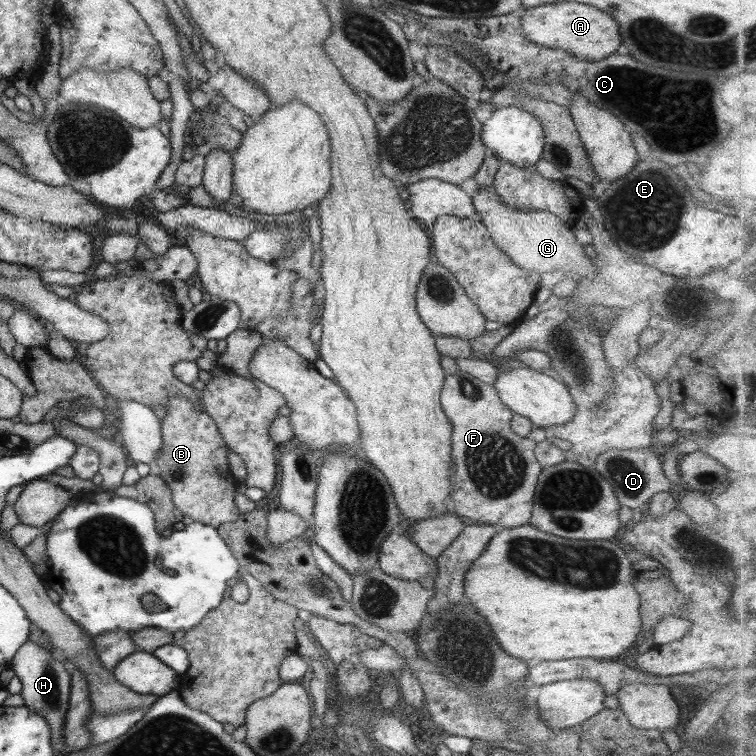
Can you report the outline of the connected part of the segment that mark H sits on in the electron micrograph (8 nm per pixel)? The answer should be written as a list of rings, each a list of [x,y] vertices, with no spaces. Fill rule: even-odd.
[[[26,641],[10,661],[10,669],[15,673],[14,677],[20,680],[21,691],[19,696],[23,699],[23,707],[38,714],[47,723],[50,732],[50,743],[54,752],[64,748],[62,728],[64,727],[67,713],[70,678],[66,666],[55,653],[45,651],[43,647]]]

